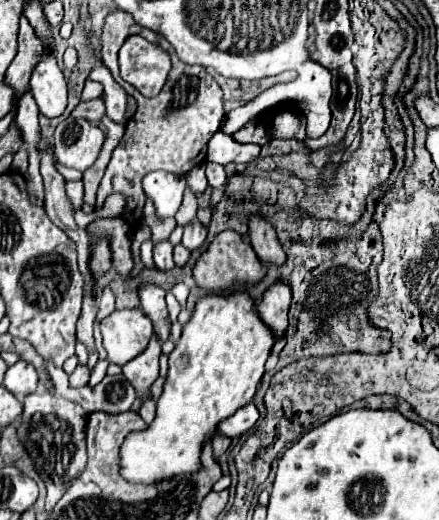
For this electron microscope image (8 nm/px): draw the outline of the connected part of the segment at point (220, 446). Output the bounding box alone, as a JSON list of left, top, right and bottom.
[211,434,231,458]

